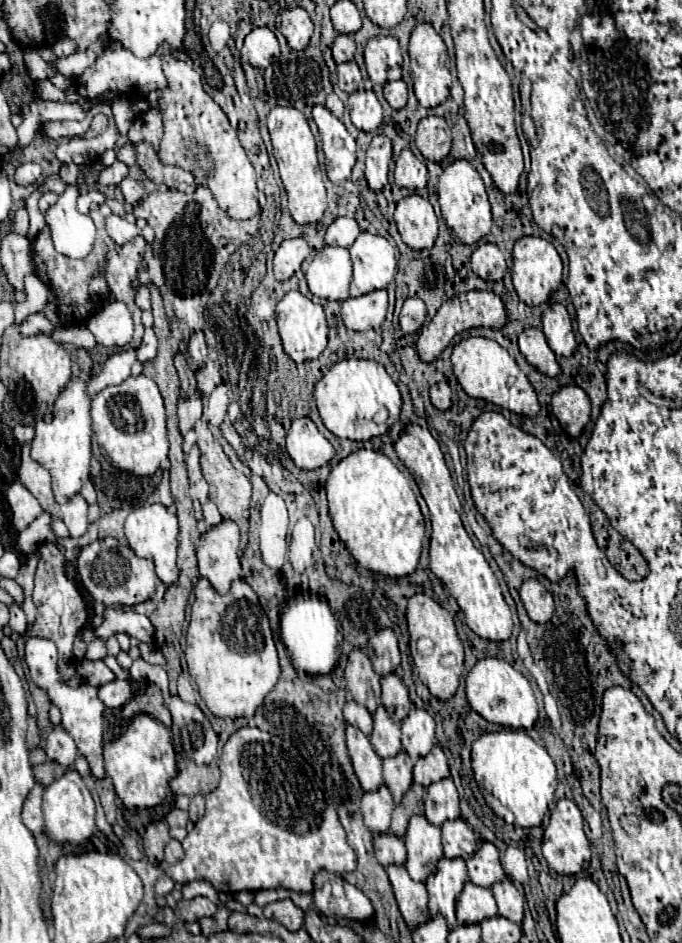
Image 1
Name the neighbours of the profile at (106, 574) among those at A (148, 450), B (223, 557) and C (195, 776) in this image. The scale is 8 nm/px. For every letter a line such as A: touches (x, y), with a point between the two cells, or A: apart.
A: apart
B: apart
C: apart

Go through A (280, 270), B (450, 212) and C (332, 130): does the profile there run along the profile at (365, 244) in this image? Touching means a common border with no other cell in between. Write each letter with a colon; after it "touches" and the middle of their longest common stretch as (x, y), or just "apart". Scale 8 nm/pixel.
A: apart
B: apart
C: apart

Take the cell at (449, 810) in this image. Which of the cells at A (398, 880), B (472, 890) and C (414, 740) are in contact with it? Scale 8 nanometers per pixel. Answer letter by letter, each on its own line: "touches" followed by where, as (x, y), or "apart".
A: apart
B: apart
C: apart

